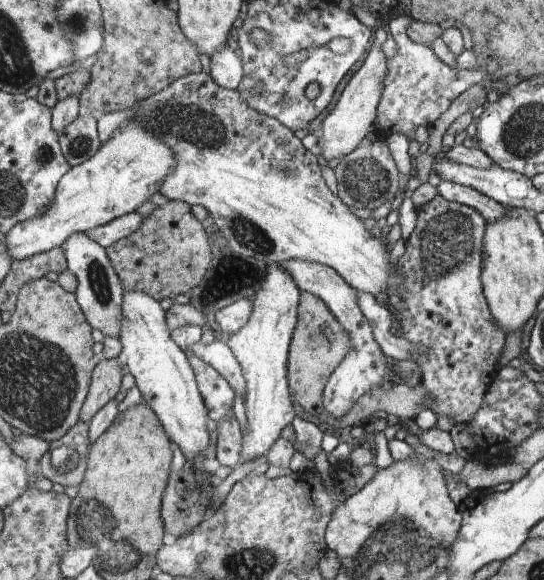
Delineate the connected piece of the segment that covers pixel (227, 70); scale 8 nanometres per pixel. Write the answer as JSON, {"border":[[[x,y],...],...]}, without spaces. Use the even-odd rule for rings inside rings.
{"border":[[[229,47],[209,58],[207,72],[219,87],[230,90],[237,90],[245,75],[242,57]]]}

